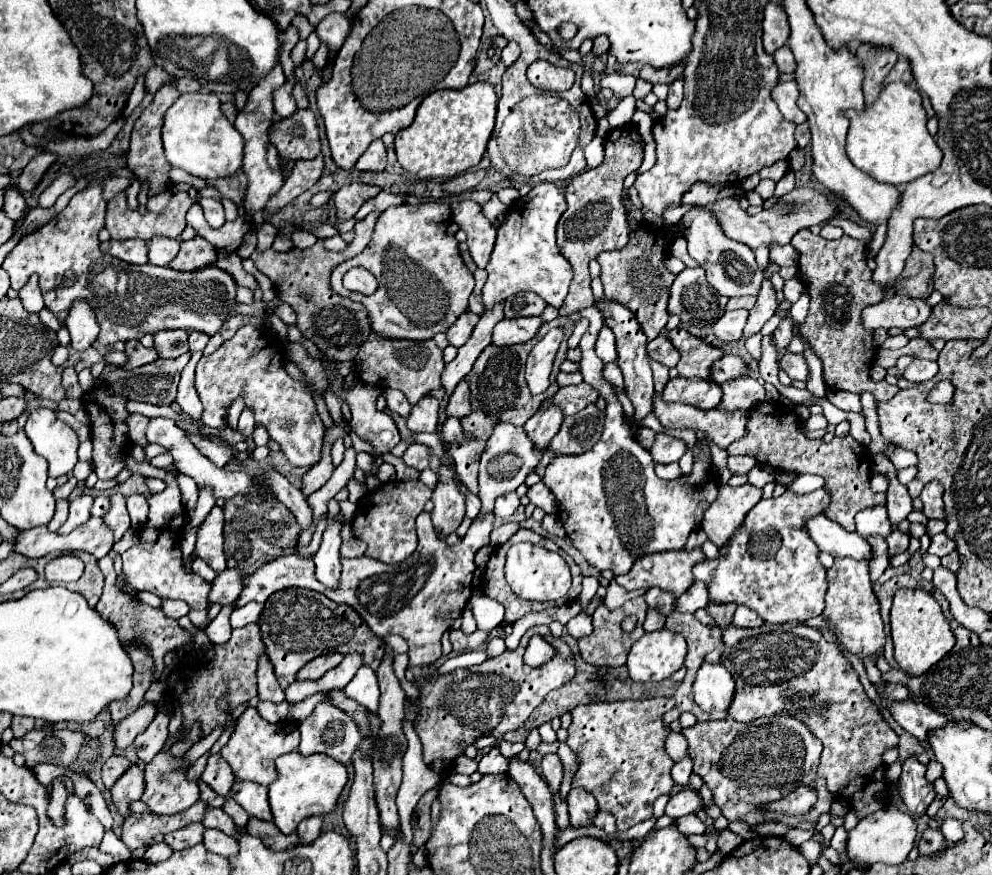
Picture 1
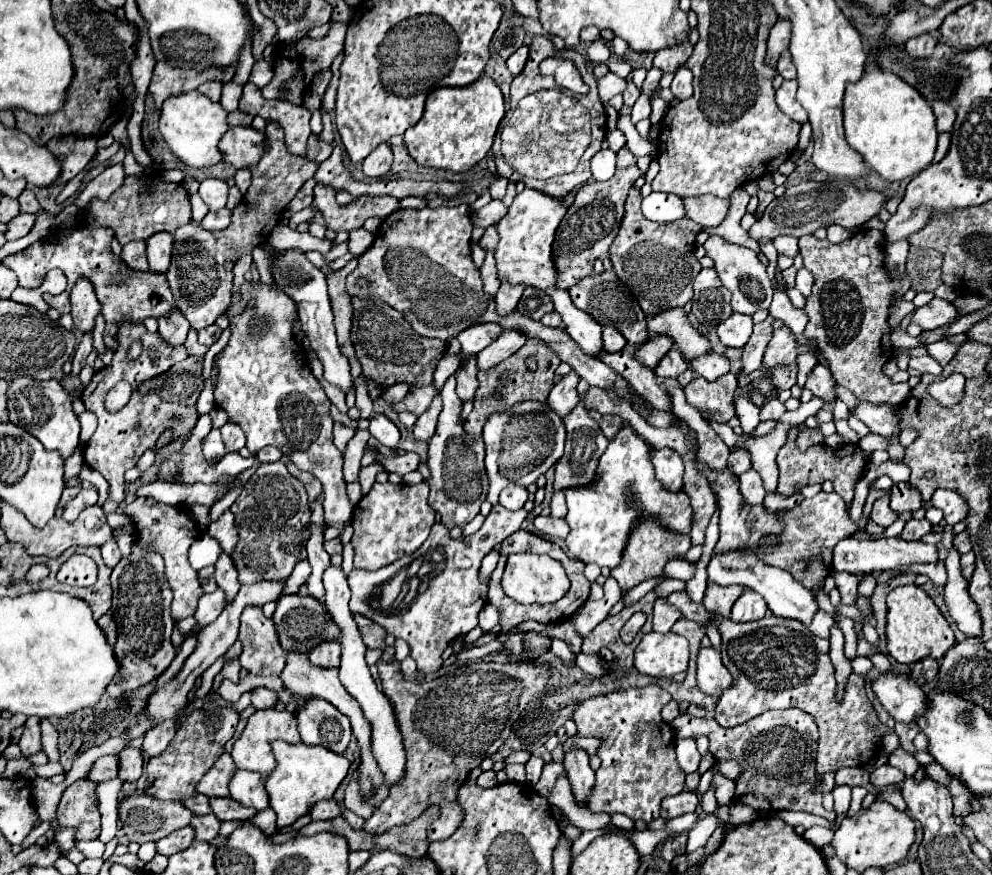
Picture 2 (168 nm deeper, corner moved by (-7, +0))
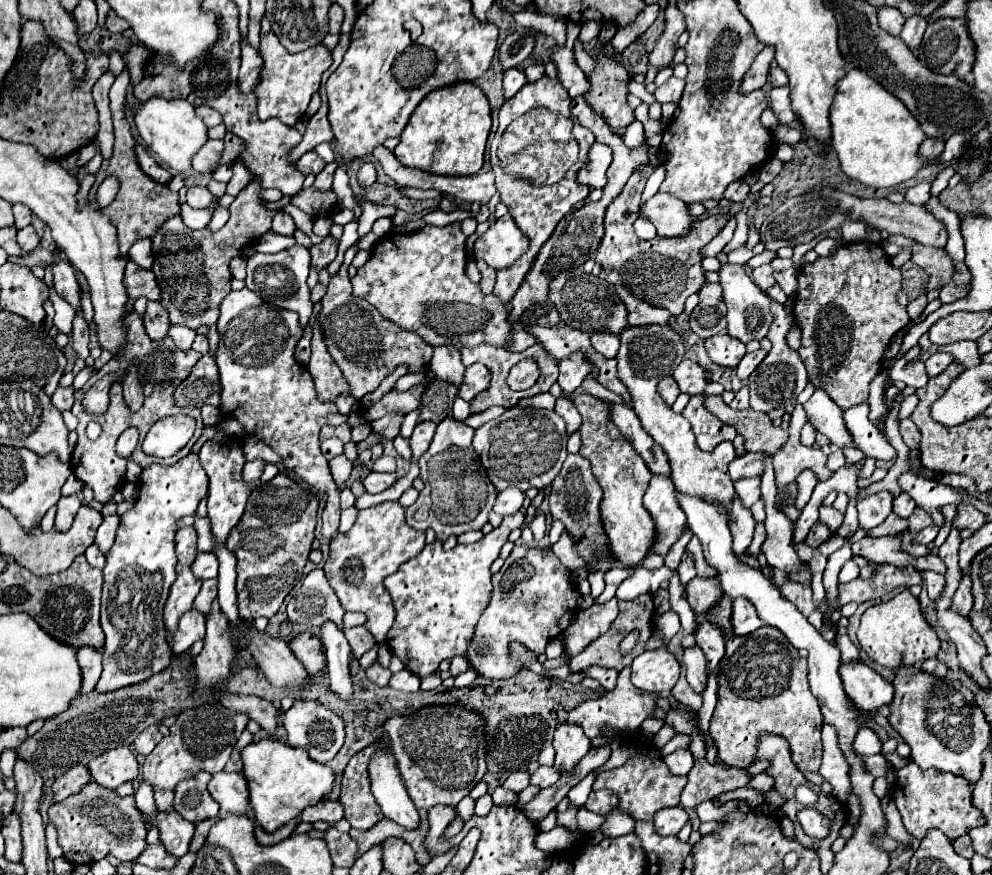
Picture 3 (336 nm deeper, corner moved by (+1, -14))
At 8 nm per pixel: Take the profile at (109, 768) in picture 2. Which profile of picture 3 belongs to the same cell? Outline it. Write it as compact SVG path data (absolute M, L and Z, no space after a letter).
M73 765L67 773L59 775L51 785L51 803L59 803L69 795L77 793L85 783L91 781L91 775L85 765Z

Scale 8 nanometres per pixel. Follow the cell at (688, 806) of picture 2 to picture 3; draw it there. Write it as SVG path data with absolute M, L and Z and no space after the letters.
M665 807L655 813L655 831L663 837L667 835L677 835L681 827L687 823L687 813L683 807Z

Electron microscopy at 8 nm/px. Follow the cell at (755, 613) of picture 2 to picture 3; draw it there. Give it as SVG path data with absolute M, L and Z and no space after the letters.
M735 599L733 601L733 635L749 635L763 627L753 603L749 599Z

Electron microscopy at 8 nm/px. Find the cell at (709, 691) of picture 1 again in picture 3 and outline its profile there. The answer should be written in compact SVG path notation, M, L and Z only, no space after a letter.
M697 645L687 647L683 663L685 663L685 669L687 669L687 681L689 681L689 685L697 693L703 693L703 689L707 685L707 673L705 673L707 659L705 659L705 653L701 651L701 647L697 647Z

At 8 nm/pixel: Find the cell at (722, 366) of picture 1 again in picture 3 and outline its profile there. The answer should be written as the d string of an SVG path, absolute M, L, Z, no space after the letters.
M683 359L679 363L679 367L673 371L673 379L677 381L681 393L687 395L699 395L707 385L705 369L699 363L693 363L691 359Z

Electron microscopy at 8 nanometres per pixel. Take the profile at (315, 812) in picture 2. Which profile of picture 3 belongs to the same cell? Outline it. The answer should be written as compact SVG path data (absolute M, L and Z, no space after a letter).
M321 799L319 803L303 809L301 819L307 823L315 823L315 821L327 821L329 825L335 825L337 821L343 819L343 805L339 801L331 801L331 799Z

